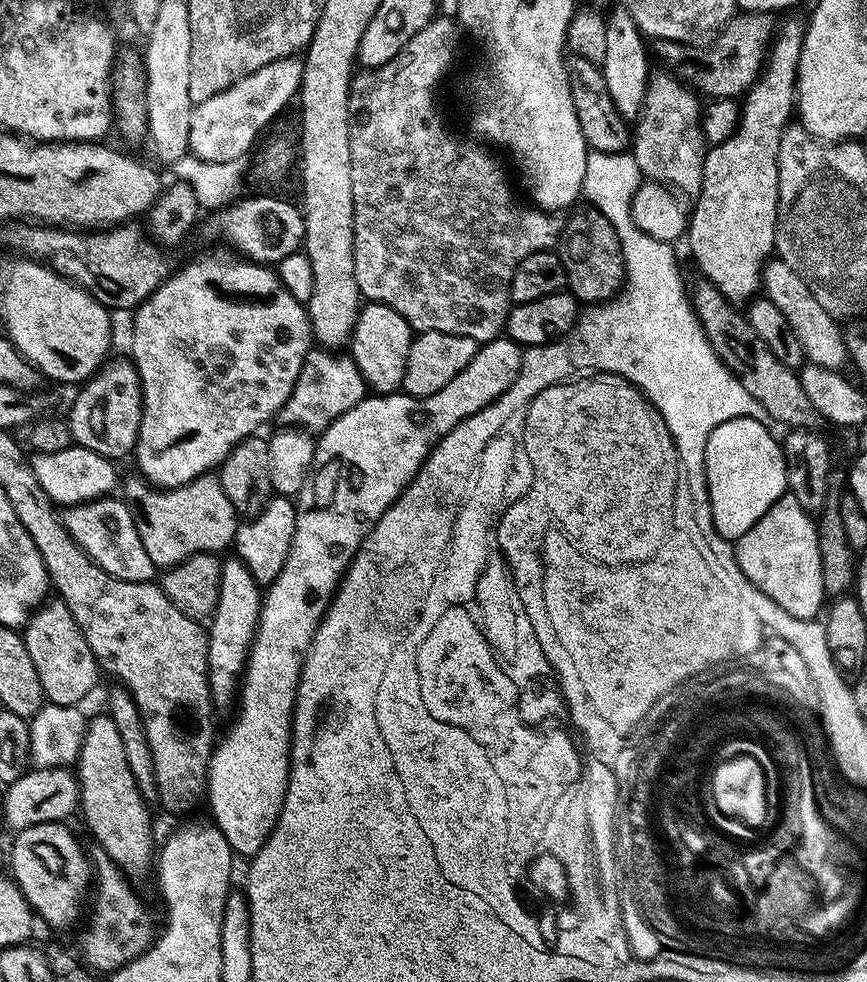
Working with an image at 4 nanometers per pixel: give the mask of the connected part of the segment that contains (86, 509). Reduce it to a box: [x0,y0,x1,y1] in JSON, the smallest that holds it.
[62,498,150,582]

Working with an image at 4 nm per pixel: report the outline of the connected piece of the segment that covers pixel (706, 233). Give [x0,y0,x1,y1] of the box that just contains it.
[686,20,805,306]

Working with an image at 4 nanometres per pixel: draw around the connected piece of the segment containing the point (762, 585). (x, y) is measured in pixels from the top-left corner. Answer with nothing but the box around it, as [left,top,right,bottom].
[735,494,826,619]

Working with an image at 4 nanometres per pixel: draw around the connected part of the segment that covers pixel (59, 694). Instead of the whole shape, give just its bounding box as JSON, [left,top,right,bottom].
[22,598,102,707]

